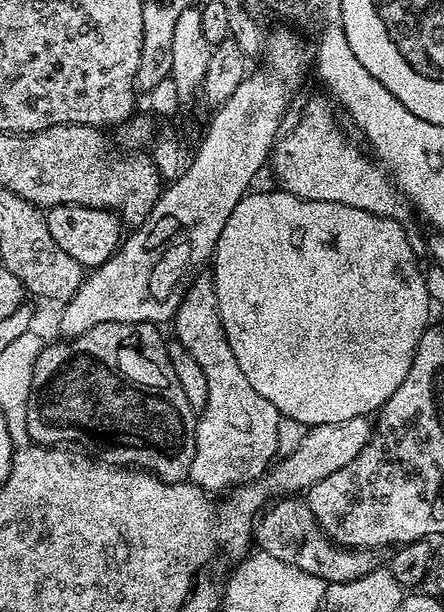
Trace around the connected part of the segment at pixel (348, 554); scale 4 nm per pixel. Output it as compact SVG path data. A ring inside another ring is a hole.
M302 498L275 499L256 521L256 544L261 551L272 554L272 558L280 558L280 562L288 562L325 580L327 585L352 582L384 564L383 553L377 548L343 548L335 544L322 531L310 505Z

